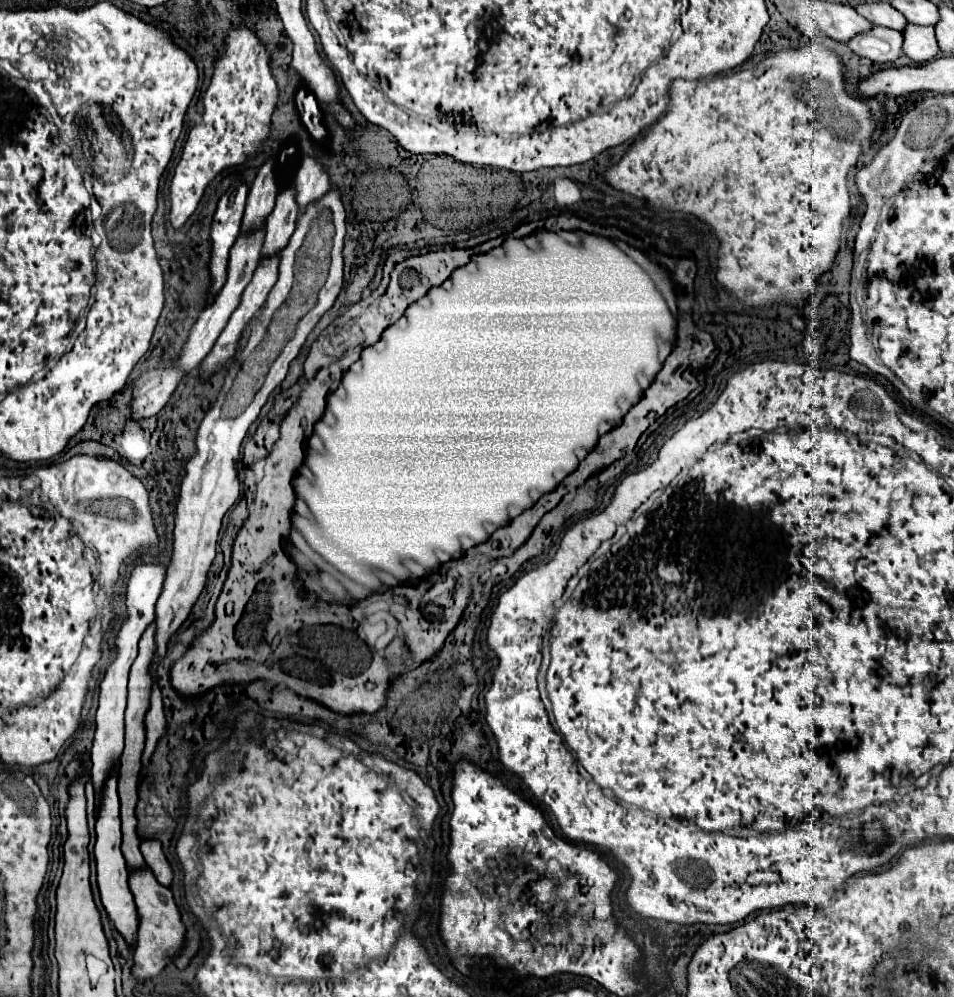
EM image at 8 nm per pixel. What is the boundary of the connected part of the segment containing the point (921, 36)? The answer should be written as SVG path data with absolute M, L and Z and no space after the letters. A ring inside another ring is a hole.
M908 23L904 29L904 53L916 63L926 63L934 59L938 53L934 27Z

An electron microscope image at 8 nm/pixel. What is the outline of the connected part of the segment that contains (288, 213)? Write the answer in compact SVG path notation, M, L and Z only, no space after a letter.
M292 183L276 197L276 207L266 219L266 239L264 239L262 257L274 255L276 251L284 249L290 235L294 233L294 223L298 219L298 203L294 195L296 195L296 189Z

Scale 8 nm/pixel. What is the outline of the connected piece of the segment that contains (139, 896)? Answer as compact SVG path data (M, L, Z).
M150 867L134 869L130 871L128 877L130 891L134 895L134 903L138 909L138 939L136 939L136 951L134 951L134 965L132 965L132 975L138 981L146 981L162 971L166 965L166 957L174 955L182 941L184 941L184 925L180 921L178 907L174 903L174 897L168 887L162 887L158 879L154 877Z

